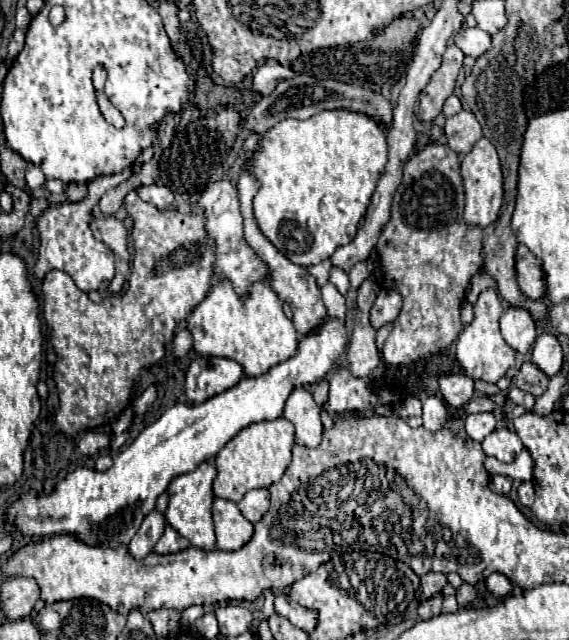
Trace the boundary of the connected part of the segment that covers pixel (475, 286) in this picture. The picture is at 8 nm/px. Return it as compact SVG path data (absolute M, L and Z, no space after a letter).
M479 271L477 275L471 277L471 283L467 287L467 301L469 303L475 303L477 301L477 295L483 291L483 289L489 289L489 287L495 287L495 281L485 273L485 271Z

